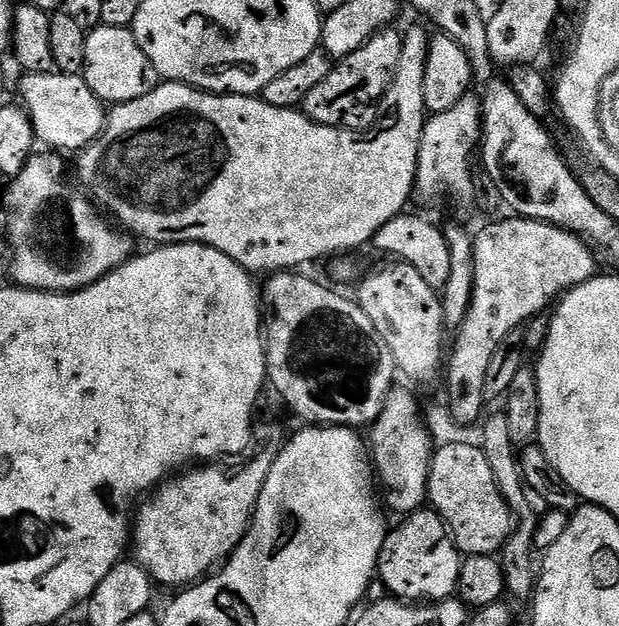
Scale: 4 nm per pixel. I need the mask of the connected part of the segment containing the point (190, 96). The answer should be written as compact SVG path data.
M422 28L405 29L400 46L400 66L396 66L396 74L392 78L390 88L382 97L380 115L376 123L365 130L333 128L317 124L309 120L305 112L297 108L268 106L268 102L264 102L258 96L215 94L204 92L200 88L192 88L189 84L159 83L158 88L152 90L152 94L144 94L144 98L136 98L132 102L115 104L109 109L104 130L87 148L77 153L79 180L77 183L89 193L93 203L103 213L113 217L131 237L143 236L144 239L151 240L149 243L154 246L207 244L209 248L228 254L232 262L236 262L251 274L298 270L301 269L301 264L310 264L313 260L324 259L325 256L334 258L339 254L353 253L355 251L353 248L358 248L361 244L369 245L374 239L376 230L380 230L384 222L403 215L407 211L406 203L409 202L410 195L412 197L415 195L420 138L428 119L424 102L424 66L428 66L431 39L431 33L426 33Z

